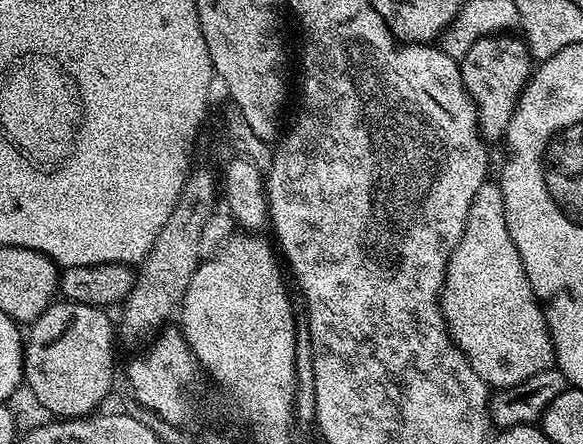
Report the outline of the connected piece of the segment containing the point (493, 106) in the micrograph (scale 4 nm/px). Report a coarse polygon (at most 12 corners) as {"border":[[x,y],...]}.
{"border":[[524,38],[475,41],[459,62],[486,141],[504,140],[535,70]]}

